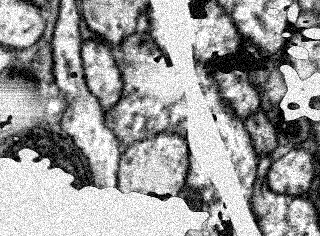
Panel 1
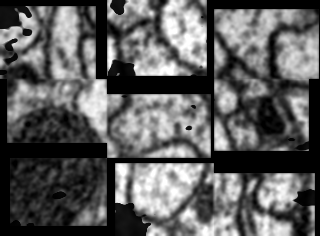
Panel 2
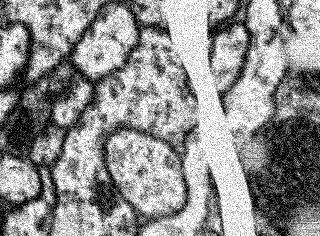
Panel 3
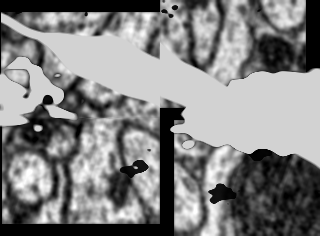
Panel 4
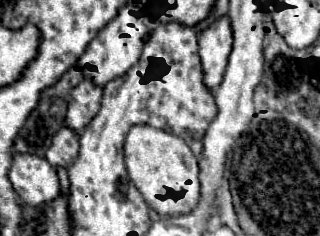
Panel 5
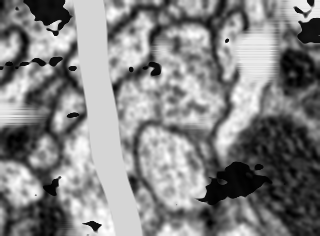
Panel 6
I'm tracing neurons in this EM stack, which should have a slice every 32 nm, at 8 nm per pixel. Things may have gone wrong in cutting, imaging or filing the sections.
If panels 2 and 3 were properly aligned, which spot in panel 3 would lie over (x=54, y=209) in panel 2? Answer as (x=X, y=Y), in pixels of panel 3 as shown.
(x=292, y=217)

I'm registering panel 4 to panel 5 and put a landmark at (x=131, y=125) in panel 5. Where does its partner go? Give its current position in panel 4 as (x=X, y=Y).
(x=127, y=124)

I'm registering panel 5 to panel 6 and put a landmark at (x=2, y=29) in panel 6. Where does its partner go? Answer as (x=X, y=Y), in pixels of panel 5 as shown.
(x=16, y=27)

